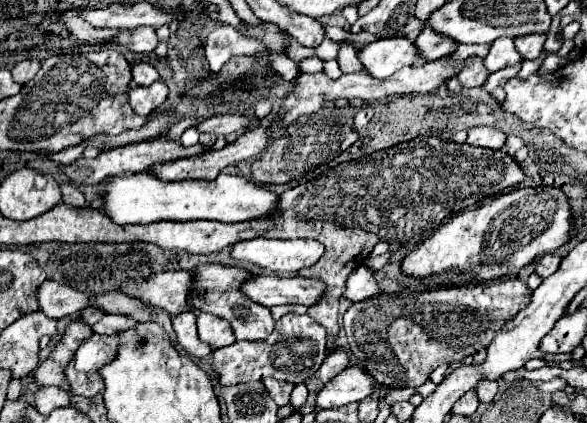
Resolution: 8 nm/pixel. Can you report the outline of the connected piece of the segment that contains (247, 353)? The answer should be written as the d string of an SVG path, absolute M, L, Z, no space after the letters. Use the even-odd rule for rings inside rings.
M285 314L275 322L273 334L263 342L235 342L213 352L213 370L219 374L221 386L261 380L273 376L285 382L305 382L323 362L327 354L327 332L309 314Z

